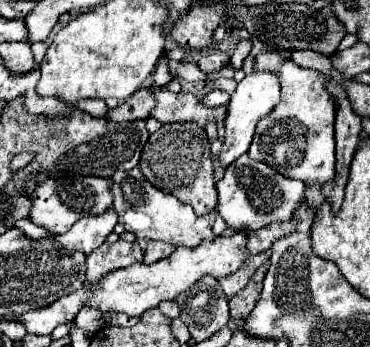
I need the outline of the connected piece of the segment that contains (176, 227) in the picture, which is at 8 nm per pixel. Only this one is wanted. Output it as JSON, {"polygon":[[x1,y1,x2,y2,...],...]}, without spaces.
{"polygon":[[133,168,129,172,117,170,117,174,111,176,111,190,113,190,113,210,117,210,119,224,125,226,127,232,133,232,137,238,145,240,163,240,173,246,187,246,195,248,201,240,213,240,211,232,211,216,197,216,189,204,179,202,171,194,163,194,161,190,153,188,139,168]]}

